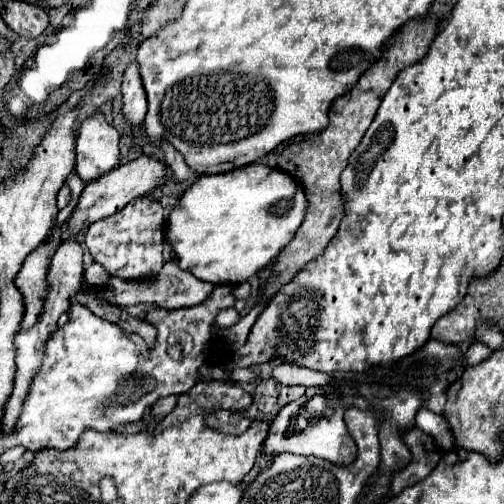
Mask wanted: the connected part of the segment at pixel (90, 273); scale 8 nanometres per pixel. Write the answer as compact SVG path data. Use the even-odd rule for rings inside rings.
M90 265L88 269L84 269L84 281L88 285L104 285L104 281L108 281L110 275L102 269L102 265Z

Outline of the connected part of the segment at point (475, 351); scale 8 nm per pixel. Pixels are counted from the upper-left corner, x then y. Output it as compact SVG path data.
M474 341L474 343L470 345L470 349L468 349L468 355L466 355L466 359L468 359L468 363L470 363L470 365L476 365L476 363L482 363L482 361L486 361L490 355L492 355L492 349L490 349L488 345Z

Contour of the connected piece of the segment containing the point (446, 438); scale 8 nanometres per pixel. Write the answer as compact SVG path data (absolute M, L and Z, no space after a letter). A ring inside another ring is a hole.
M421 407L415 418L416 426L431 436L437 445L447 450L454 447L455 439L443 415Z

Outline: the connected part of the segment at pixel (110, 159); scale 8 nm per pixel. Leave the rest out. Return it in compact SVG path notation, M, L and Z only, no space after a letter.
M94 113L80 123L76 141L76 173L82 181L102 177L118 165L120 133L106 121L102 113Z

